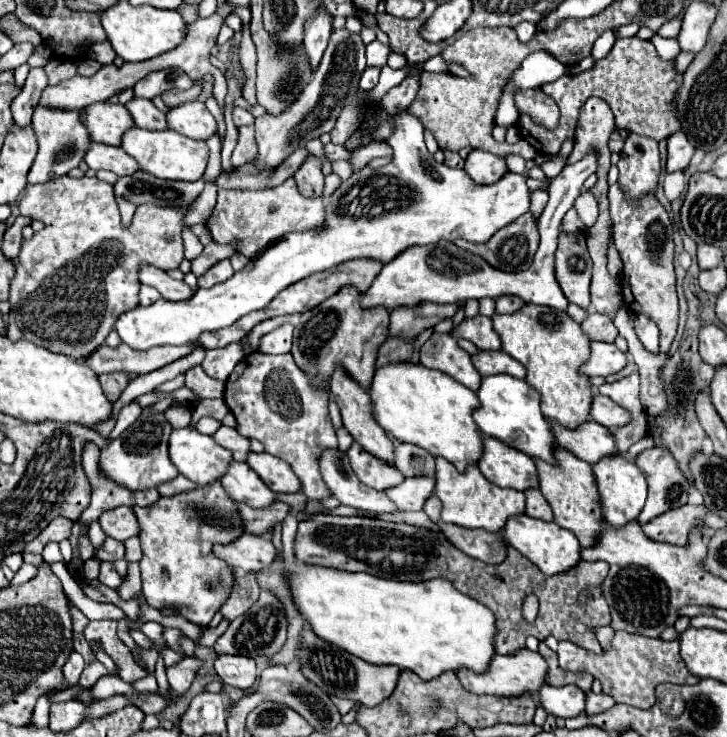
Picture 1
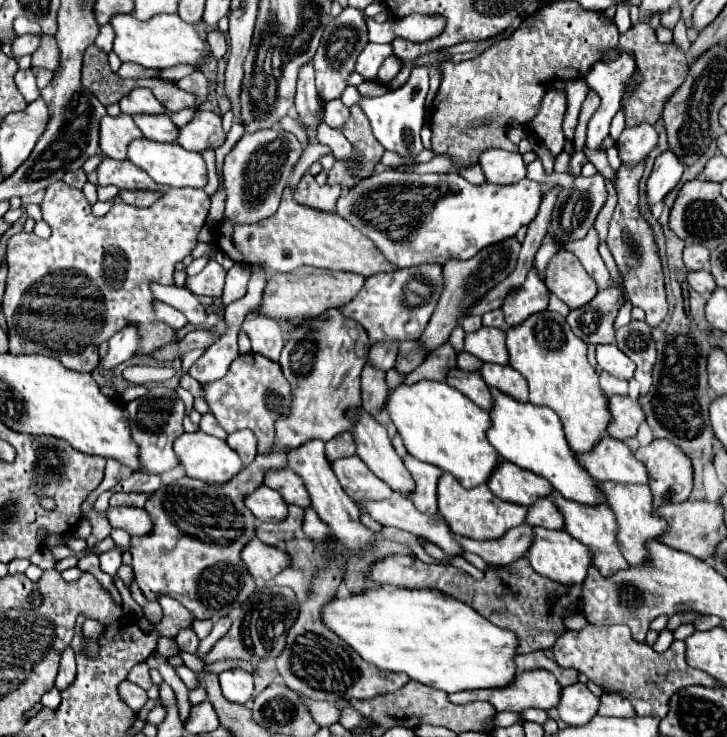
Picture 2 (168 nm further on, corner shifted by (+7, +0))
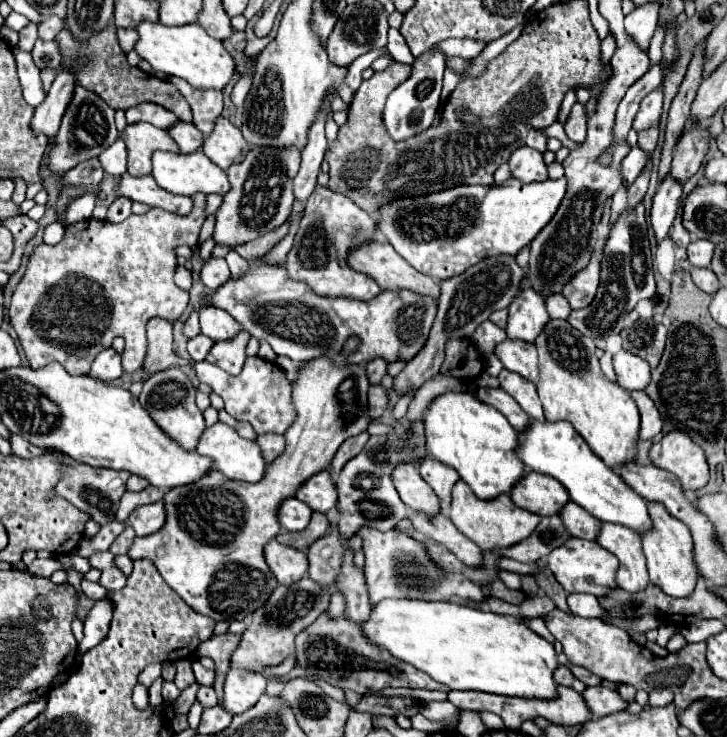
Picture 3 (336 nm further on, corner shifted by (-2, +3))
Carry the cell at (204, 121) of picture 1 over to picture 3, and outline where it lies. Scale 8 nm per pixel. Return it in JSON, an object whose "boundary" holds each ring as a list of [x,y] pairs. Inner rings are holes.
{"boundary":[[[225,117],[217,119],[213,133],[203,143],[203,153],[221,169],[231,167],[233,163],[241,163],[247,151],[249,143],[243,139],[241,131]]]}

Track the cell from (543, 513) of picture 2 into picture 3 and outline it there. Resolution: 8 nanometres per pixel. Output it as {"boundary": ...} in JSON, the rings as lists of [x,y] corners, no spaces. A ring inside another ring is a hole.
{"boundary":[[[567,503],[559,517],[563,519],[567,531],[573,535],[573,537],[579,537],[579,539],[589,539],[589,541],[597,541],[597,535],[601,531],[601,521],[595,519],[593,515],[587,515],[587,511],[583,511],[583,507],[579,507],[577,503]]]}

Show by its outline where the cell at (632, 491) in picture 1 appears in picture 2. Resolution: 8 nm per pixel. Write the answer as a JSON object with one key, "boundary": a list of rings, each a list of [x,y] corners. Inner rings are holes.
{"boundary":[[[598,482],[602,486],[602,494],[606,494],[606,504],[612,508],[616,522],[618,522],[618,546],[628,560],[628,564],[642,564],[646,560],[646,540],[658,538],[666,532],[666,522],[662,518],[654,518],[652,508],[652,492],[648,486],[630,484],[622,486],[616,482]]]}

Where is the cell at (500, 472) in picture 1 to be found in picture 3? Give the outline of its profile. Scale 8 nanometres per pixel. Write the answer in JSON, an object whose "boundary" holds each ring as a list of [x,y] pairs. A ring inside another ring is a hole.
{"boundary":[[[529,471],[511,491],[513,503],[535,515],[557,515],[571,499],[557,479]]]}

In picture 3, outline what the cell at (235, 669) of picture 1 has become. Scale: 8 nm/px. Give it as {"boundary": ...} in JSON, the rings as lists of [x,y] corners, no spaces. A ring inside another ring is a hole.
{"boundary":[[[229,669],[221,707],[227,709],[231,715],[239,715],[259,701],[259,697],[265,693],[265,685],[267,679],[255,671]]]}

